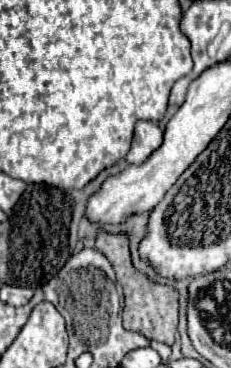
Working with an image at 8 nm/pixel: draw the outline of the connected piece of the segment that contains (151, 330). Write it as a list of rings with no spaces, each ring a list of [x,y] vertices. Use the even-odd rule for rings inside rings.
[[[98,232],[96,250],[102,252],[110,260],[110,264],[116,272],[116,280],[124,288],[124,298],[126,298],[124,312],[122,312],[124,314],[124,328],[132,330],[132,332],[140,332],[148,340],[158,340],[158,342],[172,346],[176,326],[178,326],[178,292],[172,286],[162,286],[162,284],[150,282],[144,274],[140,274],[132,266],[126,236],[114,236],[114,234],[106,234],[106,232]]]

